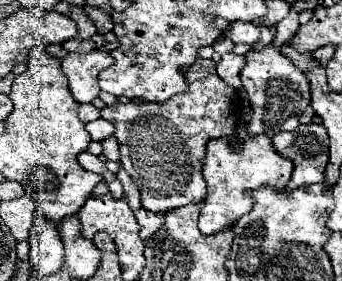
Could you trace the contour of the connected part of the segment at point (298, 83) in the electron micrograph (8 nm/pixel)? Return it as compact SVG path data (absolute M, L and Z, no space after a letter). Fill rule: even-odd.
M273 42L263 50L249 50L245 54L245 60L247 64L241 70L241 82L249 94L249 102L253 108L253 118L247 124L249 134L275 136L283 130L295 130L299 126L299 116L309 106L311 98L311 92L307 90L307 78L303 78L303 72L291 66L287 58L281 58Z

